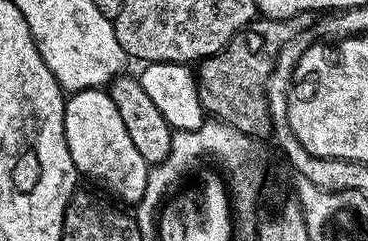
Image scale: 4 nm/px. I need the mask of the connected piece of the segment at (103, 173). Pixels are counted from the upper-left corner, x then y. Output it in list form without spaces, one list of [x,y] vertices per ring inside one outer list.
[[[104,90],[79,91],[66,98],[65,137],[71,161],[75,161],[82,176],[87,175],[102,183],[107,190],[114,191],[122,199],[122,204],[141,202],[151,167],[143,161],[143,157],[139,157],[139,149],[135,149],[131,137],[127,137],[123,117],[119,117],[119,109],[115,109],[115,101],[111,101]]]

